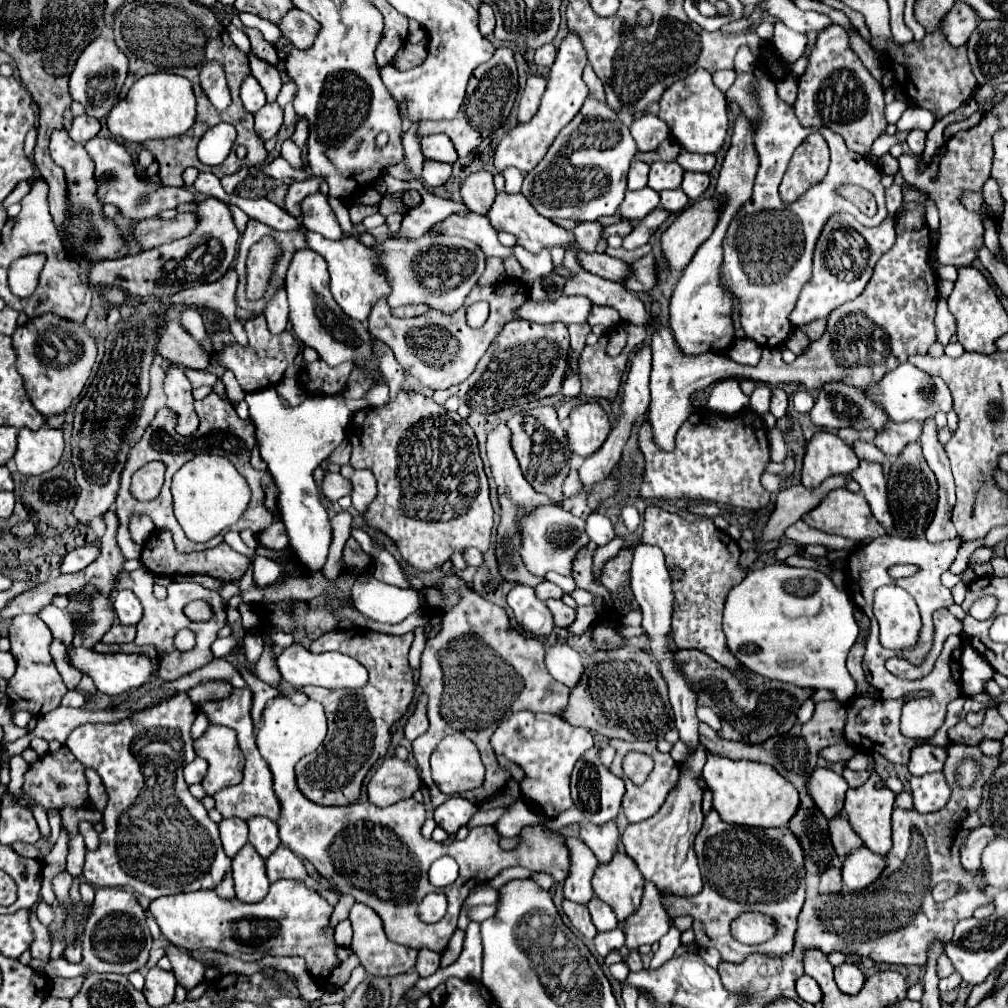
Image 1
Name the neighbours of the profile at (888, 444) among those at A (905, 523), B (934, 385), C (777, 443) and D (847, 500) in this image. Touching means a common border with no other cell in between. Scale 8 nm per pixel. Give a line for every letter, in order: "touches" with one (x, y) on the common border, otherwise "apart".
A: touches (903, 448)
B: touches (907, 421)
C: apart
D: apart

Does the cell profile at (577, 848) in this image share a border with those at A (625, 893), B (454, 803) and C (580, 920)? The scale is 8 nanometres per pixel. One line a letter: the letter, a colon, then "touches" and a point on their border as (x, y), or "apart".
A: touches (591, 881)
B: apart
C: touches (575, 902)

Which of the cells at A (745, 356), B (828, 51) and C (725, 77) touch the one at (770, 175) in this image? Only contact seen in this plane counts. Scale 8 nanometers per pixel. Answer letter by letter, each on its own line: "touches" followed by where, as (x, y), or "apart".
A: touches (755, 341)
B: touches (830, 130)
C: touches (732, 83)

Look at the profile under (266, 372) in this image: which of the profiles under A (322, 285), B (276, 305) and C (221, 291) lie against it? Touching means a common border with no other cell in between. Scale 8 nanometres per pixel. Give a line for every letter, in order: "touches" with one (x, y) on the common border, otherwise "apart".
A: touches (294, 335)
B: touches (269, 329)
C: touches (246, 338)

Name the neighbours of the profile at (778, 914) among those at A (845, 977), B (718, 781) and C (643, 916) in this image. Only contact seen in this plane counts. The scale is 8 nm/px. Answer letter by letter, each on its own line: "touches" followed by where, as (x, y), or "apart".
A: apart
B: touches (742, 825)
C: touches (663, 906)

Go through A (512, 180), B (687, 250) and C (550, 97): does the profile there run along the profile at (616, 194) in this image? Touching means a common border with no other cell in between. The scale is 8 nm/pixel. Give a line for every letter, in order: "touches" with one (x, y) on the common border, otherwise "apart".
A: touches (521, 184)
B: apart
C: touches (556, 135)

